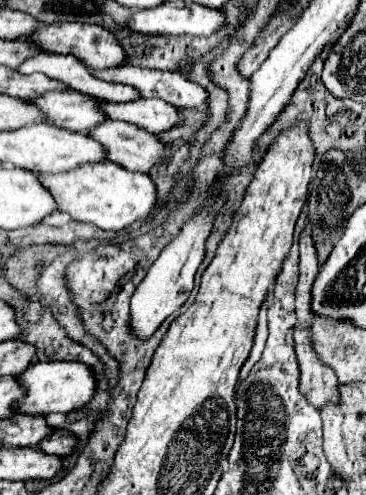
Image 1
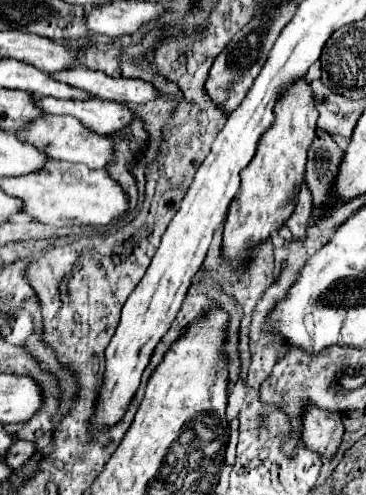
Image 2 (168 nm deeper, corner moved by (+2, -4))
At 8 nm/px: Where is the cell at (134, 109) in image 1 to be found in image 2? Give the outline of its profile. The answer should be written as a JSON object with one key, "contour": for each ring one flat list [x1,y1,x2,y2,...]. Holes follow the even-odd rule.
{"contour":[[39,98,39,108,49,114,69,114,99,134,115,134,127,128,137,116,119,102,109,100,57,100]]}

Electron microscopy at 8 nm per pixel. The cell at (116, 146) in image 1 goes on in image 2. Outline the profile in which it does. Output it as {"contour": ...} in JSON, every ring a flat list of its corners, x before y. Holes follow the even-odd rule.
{"contour":[[45,114,43,118,37,118,31,122,29,128,17,130,17,136,37,148,45,148,45,154,55,160,67,160,67,162,81,162,87,164,93,170,109,168,115,162,115,142,109,136,101,136,93,132,91,128,85,128,77,118,73,116,55,116]]}

